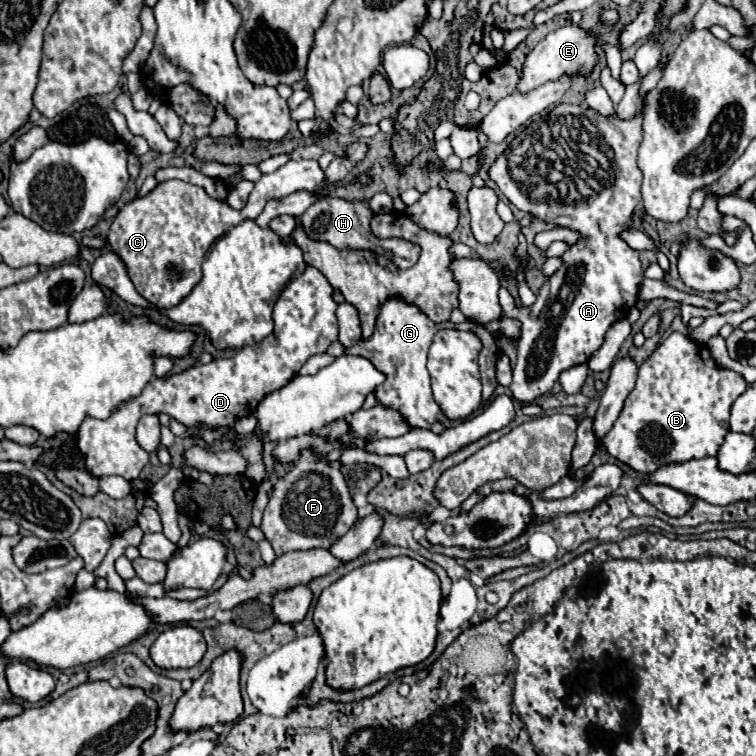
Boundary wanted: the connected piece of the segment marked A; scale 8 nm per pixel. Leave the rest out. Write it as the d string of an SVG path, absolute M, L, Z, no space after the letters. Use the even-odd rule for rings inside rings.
M558 104L550 114L538 118L526 130L522 130L490 168L490 178L498 184L498 188L514 206L518 206L528 214L534 214L538 220L574 228L584 234L584 240L572 244L568 252L562 256L564 266L558 272L554 272L548 278L548 282L540 288L536 302L528 308L520 306L520 312L514 312L514 318L522 322L522 338L518 342L520 352L516 366L512 370L514 380L510 390L514 400L522 404L532 404L536 402L536 398L550 392L552 386L558 382L560 372L572 368L574 364L588 362L588 358L602 346L606 330L616 320L628 316L628 310L636 304L638 286L644 278L642 262L638 258L638 252L632 250L624 240L620 240L618 234L630 226L634 208L640 202L642 172L636 164L636 154L638 146L642 144L642 112L644 108L634 118L622 120L618 116L606 118L592 108ZM564 168L566 174L574 180L564 180L564 176L562 180L558 178L560 172L564 172Z

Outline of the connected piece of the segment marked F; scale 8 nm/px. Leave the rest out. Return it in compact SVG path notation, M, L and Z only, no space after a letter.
M304 452L304 456L292 466L292 472L276 482L260 528L270 540L276 556L282 556L292 550L330 548L354 526L354 522L356 506L350 498L344 476L340 474L340 464L326 464L322 462L322 456Z

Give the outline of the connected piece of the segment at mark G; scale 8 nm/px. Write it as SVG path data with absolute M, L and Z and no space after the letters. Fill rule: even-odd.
M386 300L376 320L372 338L360 340L346 350L348 354L368 358L386 376L386 382L374 390L376 402L380 406L398 410L410 428L430 428L434 422L442 422L446 428L452 428L456 424L450 422L434 402L430 374L426 370L426 352L438 330L440 326L428 320L428 316L424 316L416 306L404 304L402 300Z

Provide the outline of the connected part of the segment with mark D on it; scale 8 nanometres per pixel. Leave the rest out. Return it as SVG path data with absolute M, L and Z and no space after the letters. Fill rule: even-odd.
M308 266L302 276L288 282L276 300L272 312L274 332L268 338L244 346L232 358L212 360L210 364L192 366L180 374L152 378L142 394L118 404L110 418L86 418L76 432L78 450L86 456L86 470L96 478L110 474L118 474L126 480L138 478L148 462L148 452L136 442L136 424L144 414L168 414L186 426L232 426L236 420L248 416L266 394L288 384L310 356L326 352L328 346L338 340L336 306L332 286L324 274Z

